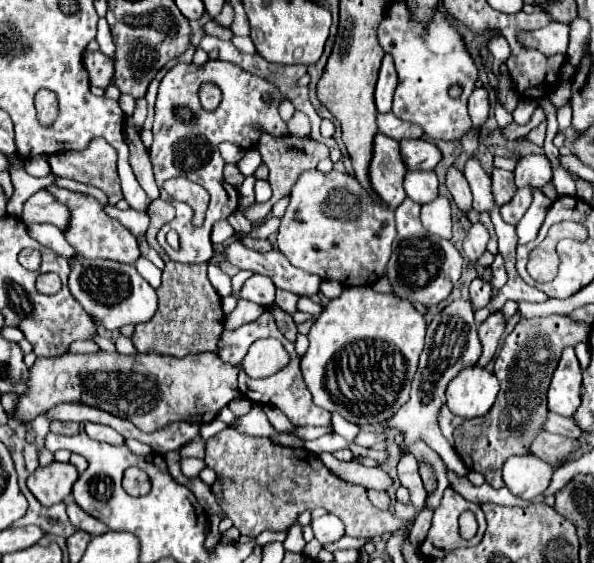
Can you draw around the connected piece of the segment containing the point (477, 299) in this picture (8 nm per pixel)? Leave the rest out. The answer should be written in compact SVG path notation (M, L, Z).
M474 278L470 282L470 300L472 300L472 306L474 308L484 308L484 306L488 306L490 298L492 298L492 286L486 280L482 280L482 278Z

